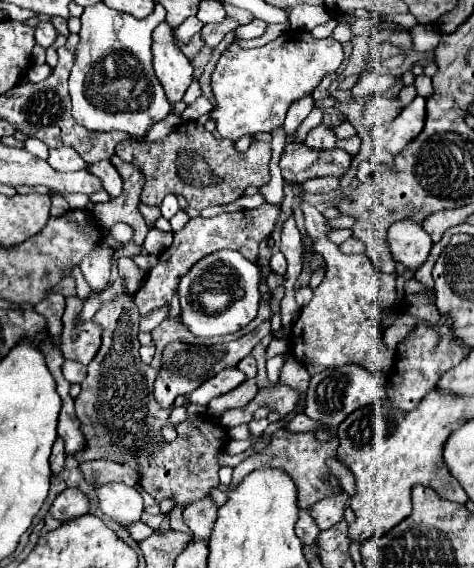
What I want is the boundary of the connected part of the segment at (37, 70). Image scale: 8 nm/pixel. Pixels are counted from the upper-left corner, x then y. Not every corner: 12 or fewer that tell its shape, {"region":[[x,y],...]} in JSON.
{"region":[[48,64],[33,65],[28,70],[28,82],[39,83],[53,71]]}

